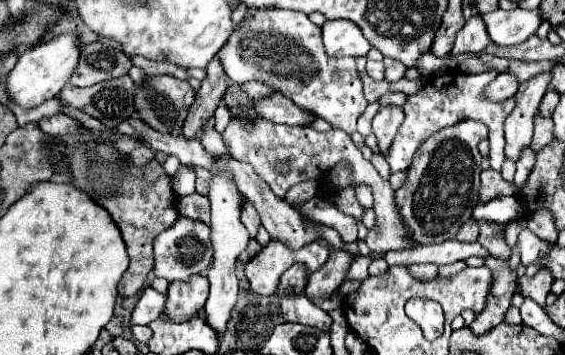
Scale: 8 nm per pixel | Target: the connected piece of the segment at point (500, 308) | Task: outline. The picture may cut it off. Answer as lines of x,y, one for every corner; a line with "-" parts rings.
494,256
486,258
486,268
492,270
492,290
488,294
486,310
476,316
476,320
470,324
470,330
474,334
484,334
498,326
504,320
506,310
510,308
510,300
516,292
516,274
510,270
508,262
502,262

